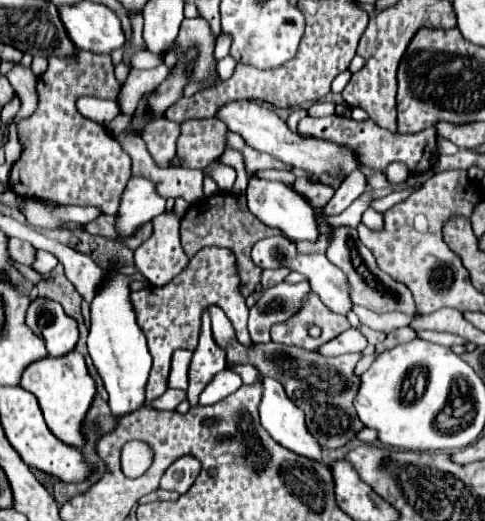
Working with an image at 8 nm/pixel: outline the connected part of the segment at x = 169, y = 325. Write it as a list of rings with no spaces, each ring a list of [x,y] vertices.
[[[206,247],[196,257],[192,257],[190,267],[184,269],[182,275],[172,279],[168,285],[162,287],[146,287],[132,295],[134,311],[140,329],[144,331],[150,347],[150,355],[154,359],[150,379],[146,383],[146,399],[152,401],[166,391],[170,359],[176,349],[184,349],[189,345],[189,350],[197,347],[201,328],[201,316],[210,305],[218,305],[234,325],[236,337],[242,345],[252,343],[246,321],[248,321],[248,307],[240,293],[240,275],[236,257],[230,249],[222,247]]]

